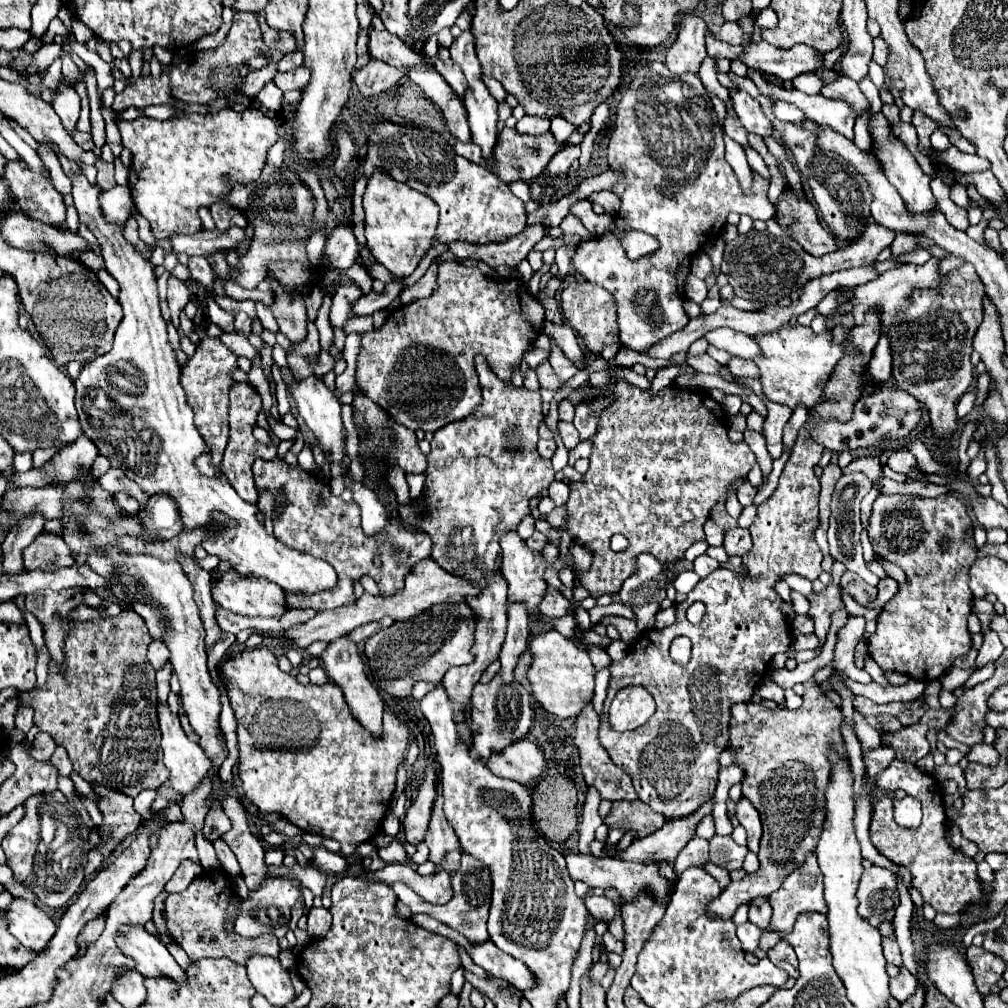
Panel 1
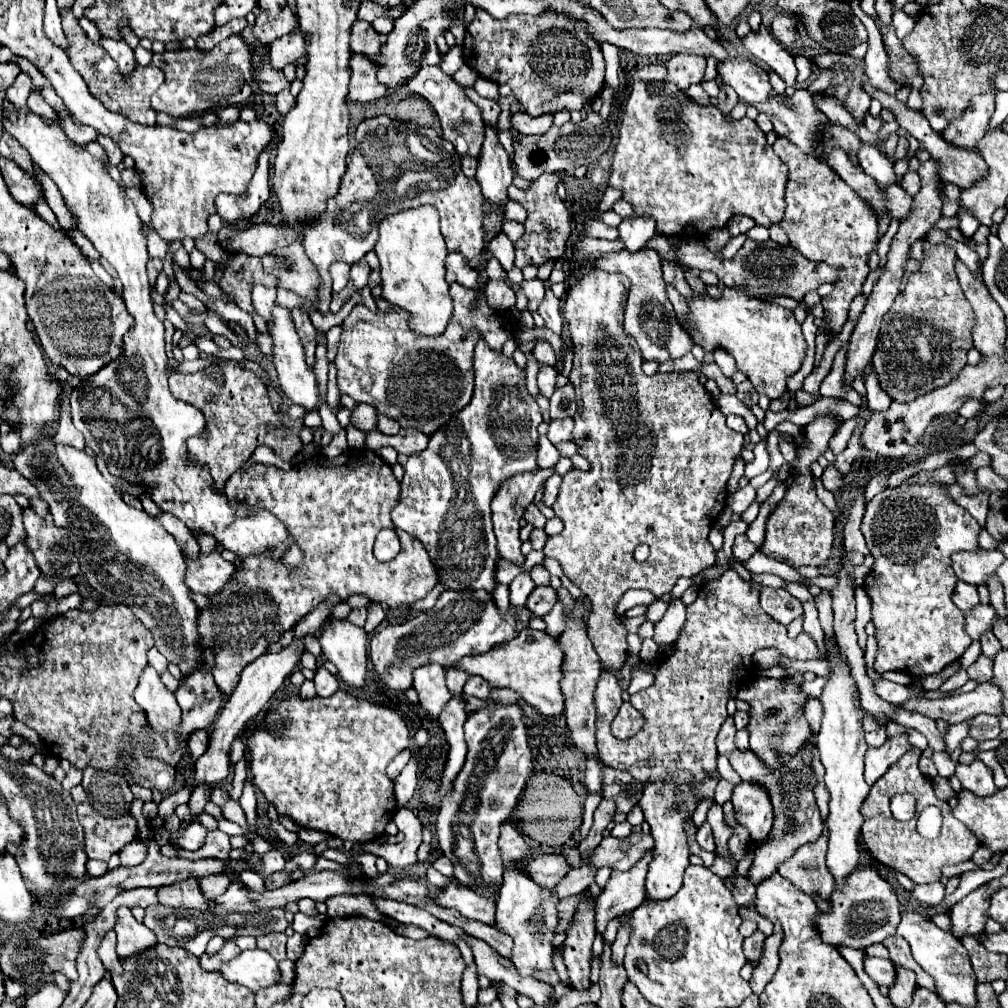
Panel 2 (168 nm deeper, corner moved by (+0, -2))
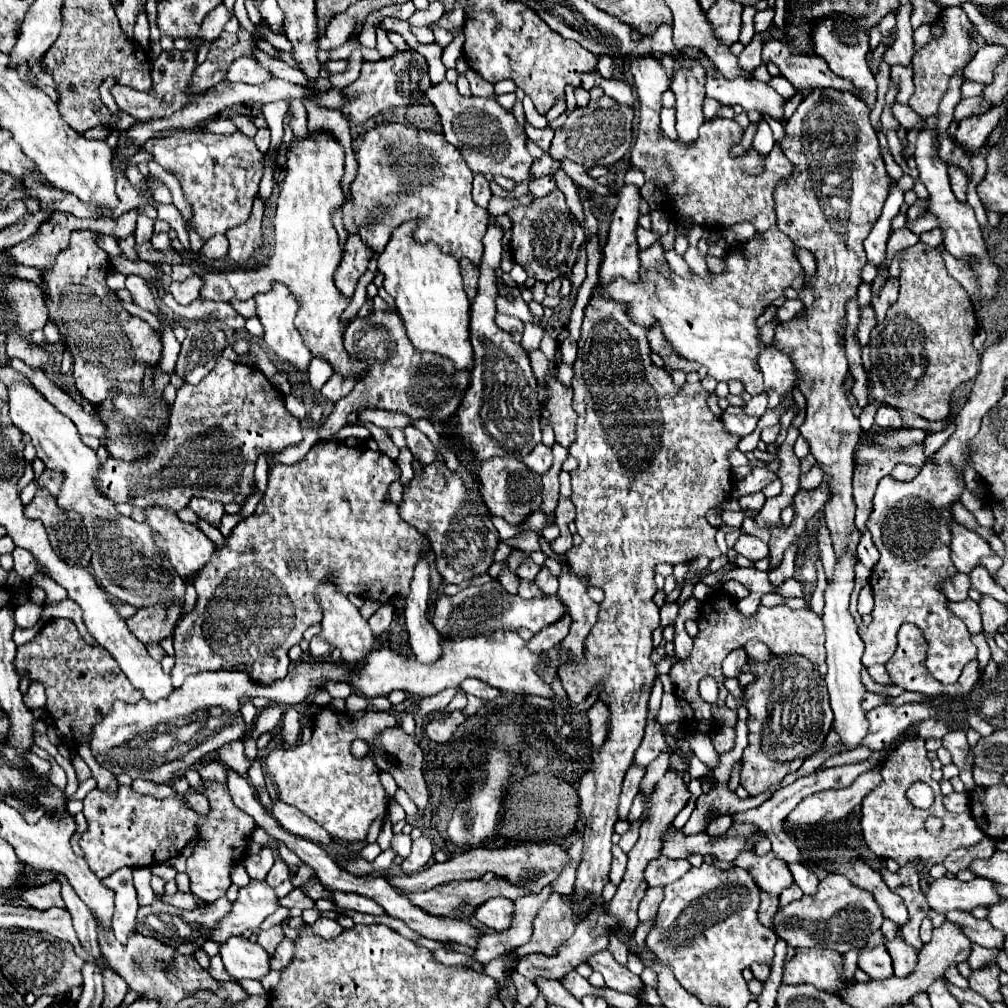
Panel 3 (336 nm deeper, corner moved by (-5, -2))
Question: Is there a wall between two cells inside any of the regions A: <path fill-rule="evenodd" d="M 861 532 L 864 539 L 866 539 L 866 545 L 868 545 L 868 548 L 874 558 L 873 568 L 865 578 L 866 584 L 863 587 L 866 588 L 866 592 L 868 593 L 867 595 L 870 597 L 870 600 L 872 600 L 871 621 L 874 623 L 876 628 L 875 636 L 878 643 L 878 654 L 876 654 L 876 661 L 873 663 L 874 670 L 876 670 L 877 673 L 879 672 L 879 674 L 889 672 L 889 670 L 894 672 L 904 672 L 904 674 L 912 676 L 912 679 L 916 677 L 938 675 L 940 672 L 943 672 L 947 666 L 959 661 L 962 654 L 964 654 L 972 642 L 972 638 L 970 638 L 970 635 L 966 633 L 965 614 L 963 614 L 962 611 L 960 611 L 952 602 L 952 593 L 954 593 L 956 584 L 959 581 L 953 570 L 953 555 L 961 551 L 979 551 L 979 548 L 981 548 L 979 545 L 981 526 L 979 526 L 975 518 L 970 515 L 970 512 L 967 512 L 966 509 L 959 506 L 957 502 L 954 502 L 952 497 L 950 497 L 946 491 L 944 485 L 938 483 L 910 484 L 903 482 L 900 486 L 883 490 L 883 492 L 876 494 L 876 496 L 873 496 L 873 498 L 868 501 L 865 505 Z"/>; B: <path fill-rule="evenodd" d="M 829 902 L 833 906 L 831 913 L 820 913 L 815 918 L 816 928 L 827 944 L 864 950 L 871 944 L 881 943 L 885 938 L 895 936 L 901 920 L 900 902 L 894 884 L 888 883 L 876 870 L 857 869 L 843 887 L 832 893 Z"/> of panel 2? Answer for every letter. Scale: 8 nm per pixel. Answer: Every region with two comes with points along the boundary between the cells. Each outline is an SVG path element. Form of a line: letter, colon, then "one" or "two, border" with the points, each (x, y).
A: one
B: one

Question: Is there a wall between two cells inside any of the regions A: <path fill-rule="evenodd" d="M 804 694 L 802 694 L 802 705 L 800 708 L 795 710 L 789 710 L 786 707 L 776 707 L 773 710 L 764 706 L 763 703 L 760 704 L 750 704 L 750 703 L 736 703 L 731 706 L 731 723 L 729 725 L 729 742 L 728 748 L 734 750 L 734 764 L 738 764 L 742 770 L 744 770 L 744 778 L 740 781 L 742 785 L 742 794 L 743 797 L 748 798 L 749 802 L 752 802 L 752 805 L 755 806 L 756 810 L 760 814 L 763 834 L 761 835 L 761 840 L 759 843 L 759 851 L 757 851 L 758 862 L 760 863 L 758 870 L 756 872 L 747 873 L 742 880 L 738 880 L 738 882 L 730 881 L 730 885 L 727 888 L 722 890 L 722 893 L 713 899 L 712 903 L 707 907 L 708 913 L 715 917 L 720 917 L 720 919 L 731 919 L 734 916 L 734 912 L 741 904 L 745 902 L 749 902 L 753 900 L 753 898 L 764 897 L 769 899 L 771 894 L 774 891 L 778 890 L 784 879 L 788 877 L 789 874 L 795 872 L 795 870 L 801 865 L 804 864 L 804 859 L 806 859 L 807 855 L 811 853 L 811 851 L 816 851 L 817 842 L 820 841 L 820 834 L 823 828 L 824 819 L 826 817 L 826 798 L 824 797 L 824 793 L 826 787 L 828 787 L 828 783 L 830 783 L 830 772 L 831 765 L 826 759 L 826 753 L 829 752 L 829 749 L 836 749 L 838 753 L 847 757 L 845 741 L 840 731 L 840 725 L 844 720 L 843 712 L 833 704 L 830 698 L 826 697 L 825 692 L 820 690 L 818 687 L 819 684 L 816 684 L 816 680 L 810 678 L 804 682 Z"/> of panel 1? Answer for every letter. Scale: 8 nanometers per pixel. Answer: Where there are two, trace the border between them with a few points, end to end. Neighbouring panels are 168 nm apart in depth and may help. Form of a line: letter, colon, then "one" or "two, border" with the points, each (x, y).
A: one

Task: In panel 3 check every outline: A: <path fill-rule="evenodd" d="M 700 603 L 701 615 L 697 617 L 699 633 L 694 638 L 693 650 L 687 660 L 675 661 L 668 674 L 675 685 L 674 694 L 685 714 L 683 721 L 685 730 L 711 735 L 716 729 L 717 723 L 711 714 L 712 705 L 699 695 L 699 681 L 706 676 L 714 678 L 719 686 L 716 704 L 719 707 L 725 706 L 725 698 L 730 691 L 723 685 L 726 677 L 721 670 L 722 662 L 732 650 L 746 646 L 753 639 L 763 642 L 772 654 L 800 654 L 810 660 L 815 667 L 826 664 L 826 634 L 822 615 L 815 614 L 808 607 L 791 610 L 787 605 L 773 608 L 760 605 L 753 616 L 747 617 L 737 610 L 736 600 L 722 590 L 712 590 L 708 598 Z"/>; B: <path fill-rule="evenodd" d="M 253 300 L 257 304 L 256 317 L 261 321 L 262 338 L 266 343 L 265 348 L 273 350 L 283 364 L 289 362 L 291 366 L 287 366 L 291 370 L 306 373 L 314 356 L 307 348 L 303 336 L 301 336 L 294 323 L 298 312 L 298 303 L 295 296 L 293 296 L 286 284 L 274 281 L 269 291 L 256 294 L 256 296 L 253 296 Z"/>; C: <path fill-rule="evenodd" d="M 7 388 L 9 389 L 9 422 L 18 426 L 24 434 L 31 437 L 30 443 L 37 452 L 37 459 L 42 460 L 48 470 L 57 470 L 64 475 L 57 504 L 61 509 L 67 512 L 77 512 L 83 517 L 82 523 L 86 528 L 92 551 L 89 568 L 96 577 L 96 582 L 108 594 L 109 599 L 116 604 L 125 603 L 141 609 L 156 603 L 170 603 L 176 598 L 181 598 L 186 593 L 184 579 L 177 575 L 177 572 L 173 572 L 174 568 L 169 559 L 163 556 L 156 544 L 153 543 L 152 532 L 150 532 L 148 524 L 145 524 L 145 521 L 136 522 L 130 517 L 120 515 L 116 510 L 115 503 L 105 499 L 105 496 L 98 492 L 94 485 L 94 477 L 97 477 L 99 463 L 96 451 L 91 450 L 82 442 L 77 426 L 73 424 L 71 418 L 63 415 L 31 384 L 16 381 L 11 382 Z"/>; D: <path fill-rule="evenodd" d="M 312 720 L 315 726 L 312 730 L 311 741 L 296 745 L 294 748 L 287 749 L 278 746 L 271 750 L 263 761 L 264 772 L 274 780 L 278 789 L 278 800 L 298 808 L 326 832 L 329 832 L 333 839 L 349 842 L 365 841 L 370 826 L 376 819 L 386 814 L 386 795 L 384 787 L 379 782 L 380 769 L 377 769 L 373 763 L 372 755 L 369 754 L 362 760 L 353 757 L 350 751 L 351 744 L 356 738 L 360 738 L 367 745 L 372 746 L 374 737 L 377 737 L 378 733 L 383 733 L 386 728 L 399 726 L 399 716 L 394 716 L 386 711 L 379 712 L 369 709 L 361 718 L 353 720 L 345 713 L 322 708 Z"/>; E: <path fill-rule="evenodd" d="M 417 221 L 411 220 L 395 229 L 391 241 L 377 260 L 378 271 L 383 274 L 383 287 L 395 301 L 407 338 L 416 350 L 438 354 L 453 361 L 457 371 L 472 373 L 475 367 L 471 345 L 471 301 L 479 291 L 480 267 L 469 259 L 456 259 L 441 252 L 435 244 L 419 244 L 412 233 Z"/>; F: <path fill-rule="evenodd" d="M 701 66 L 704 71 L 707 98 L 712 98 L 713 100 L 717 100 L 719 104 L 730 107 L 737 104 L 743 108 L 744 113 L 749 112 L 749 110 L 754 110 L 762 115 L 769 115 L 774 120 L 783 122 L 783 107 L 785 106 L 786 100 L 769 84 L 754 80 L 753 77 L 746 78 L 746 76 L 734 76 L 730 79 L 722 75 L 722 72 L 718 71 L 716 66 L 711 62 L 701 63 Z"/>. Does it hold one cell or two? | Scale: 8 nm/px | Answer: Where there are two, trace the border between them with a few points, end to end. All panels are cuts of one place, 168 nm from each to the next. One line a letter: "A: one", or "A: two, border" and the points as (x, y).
A: one
B: one
C: one
D: one
E: two, border (458, 259), (462, 286), (470, 301)
F: one

